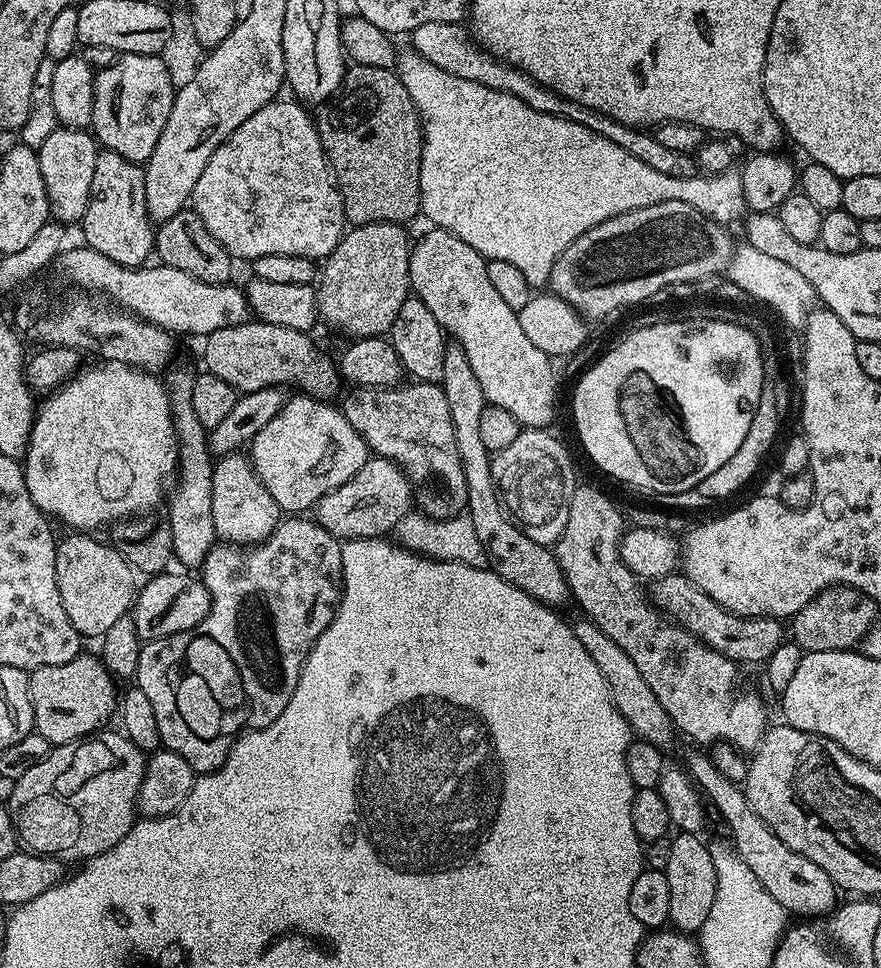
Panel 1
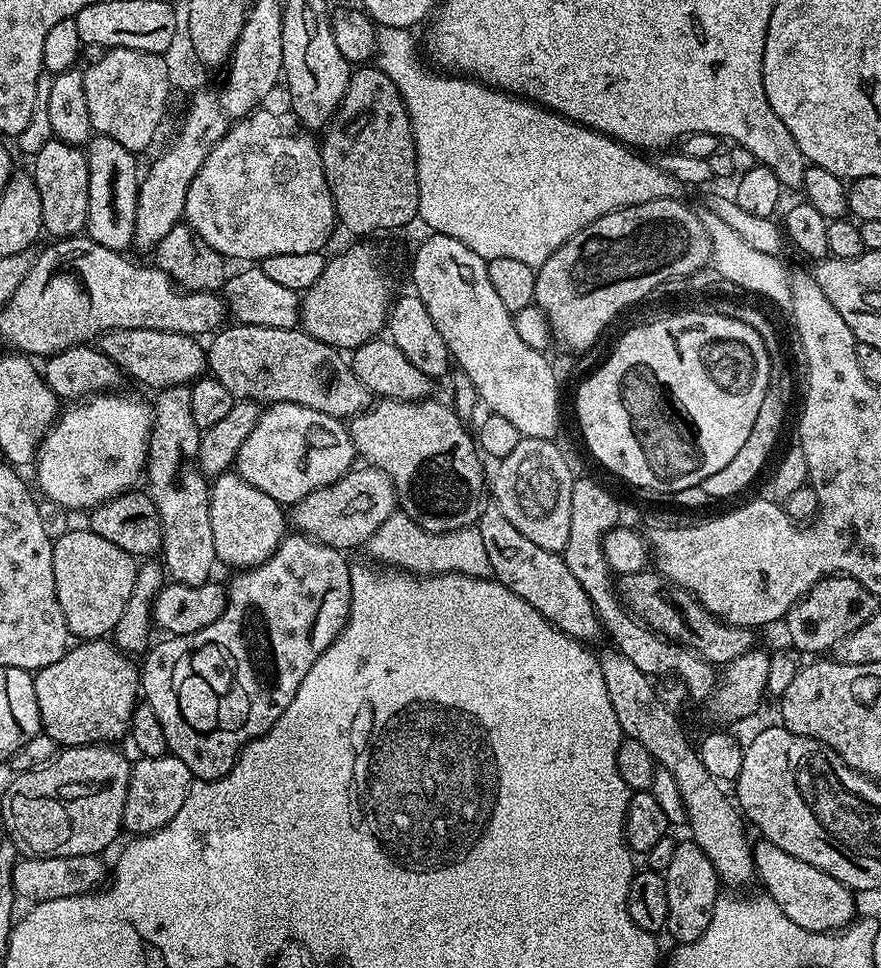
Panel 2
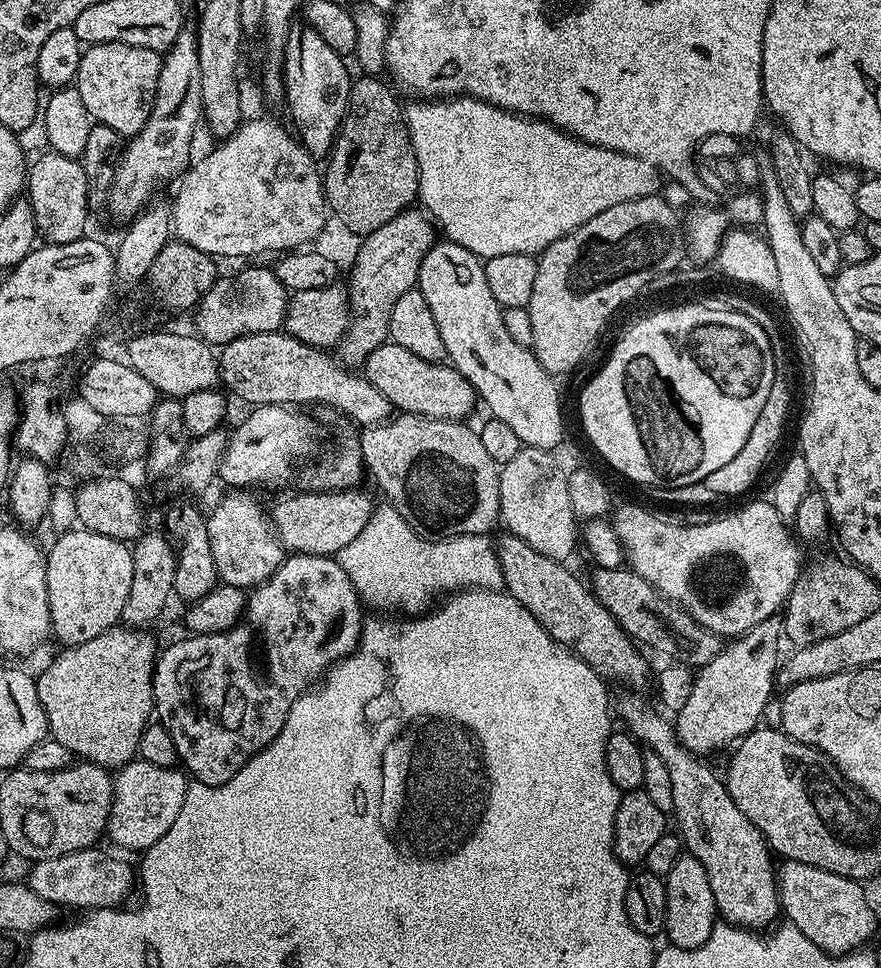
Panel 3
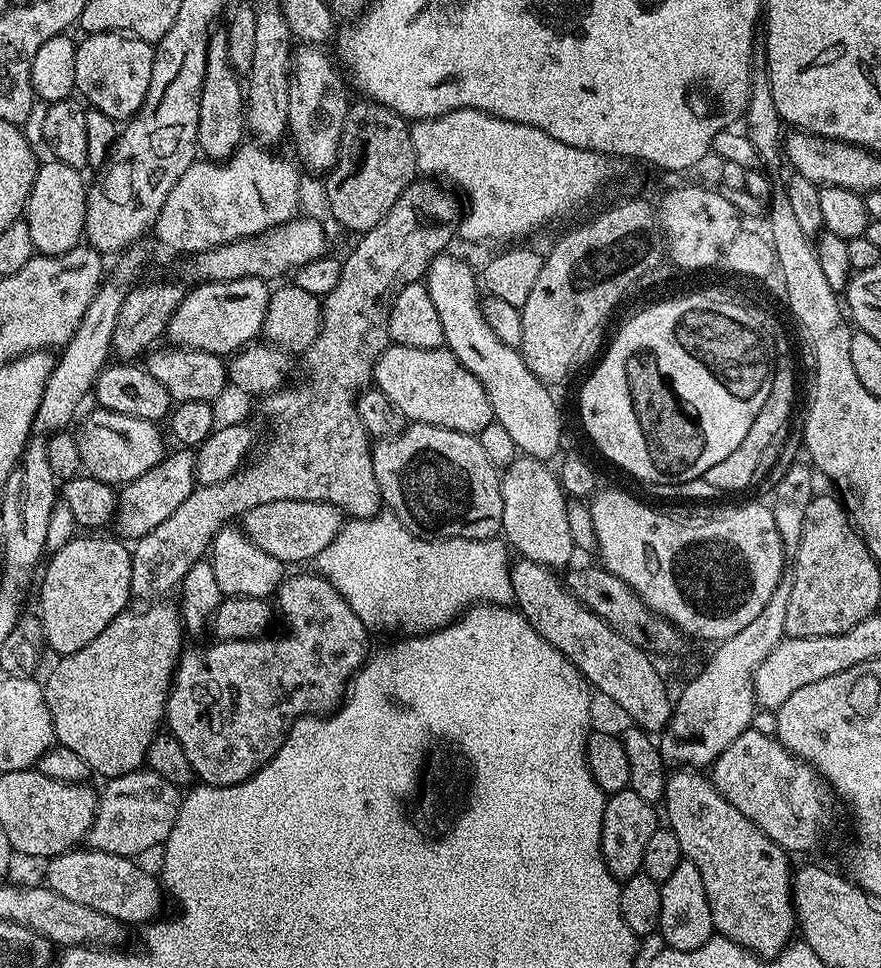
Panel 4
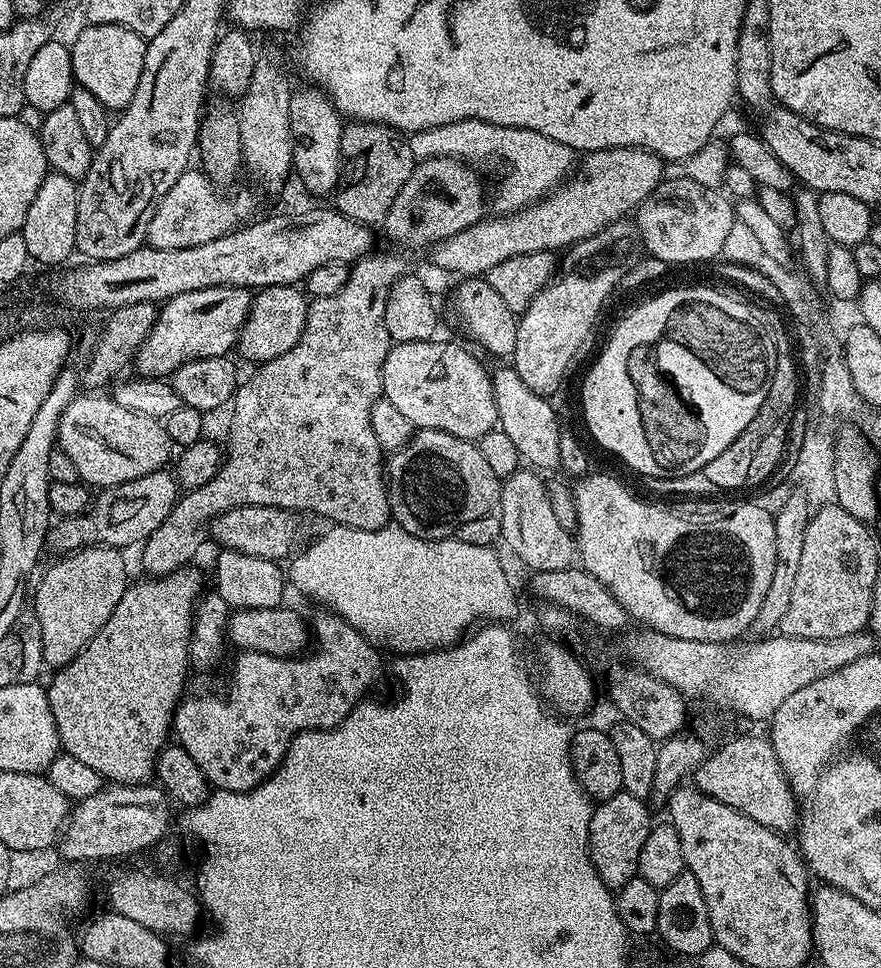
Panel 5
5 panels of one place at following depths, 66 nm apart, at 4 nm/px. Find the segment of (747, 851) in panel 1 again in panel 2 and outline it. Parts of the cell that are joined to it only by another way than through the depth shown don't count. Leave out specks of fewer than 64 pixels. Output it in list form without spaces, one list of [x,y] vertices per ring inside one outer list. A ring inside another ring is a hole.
[[[763,838],[753,843],[752,857],[756,866],[756,876],[764,883],[763,891],[774,902],[778,902],[782,914],[786,914],[790,922],[802,926],[802,930],[835,932],[847,928],[857,915],[857,897],[852,889],[838,882],[838,878],[830,878],[830,874],[810,866],[810,862],[802,862],[802,858],[794,858],[778,850],[778,846]]]

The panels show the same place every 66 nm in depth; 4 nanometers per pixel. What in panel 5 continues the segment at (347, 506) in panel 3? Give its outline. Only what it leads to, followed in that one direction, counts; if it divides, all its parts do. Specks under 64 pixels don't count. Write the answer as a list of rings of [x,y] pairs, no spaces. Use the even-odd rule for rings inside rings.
[[[242,506],[216,516],[210,525],[210,536],[221,544],[221,549],[229,552],[241,552],[254,558],[284,562],[305,543],[304,524],[300,520],[303,520],[301,513],[287,508]]]

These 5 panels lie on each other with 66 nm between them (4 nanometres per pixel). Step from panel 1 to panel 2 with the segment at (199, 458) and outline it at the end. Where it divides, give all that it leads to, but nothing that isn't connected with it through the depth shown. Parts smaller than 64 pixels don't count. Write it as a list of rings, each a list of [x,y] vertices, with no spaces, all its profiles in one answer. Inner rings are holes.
[[[186,384],[161,388],[155,393],[156,401],[151,401],[152,429],[148,439],[146,461],[146,491],[151,496],[162,522],[162,559],[167,575],[177,584],[202,586],[213,579],[212,567],[218,561],[214,550],[214,534],[210,530],[210,480],[200,471],[196,459],[200,455],[201,429],[194,422],[190,403],[190,387]]]

